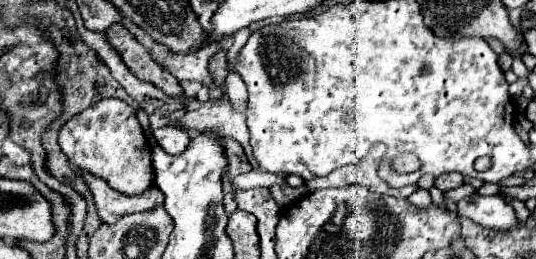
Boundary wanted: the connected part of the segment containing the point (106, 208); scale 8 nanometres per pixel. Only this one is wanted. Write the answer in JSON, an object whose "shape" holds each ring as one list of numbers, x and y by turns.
{"shape":[[82,172,82,176,84,176,86,184,90,186,96,206,98,206,98,214,106,224,116,224,126,214,146,212,146,210,152,210,152,208,164,204,164,194,156,186,152,186,150,190,146,190,140,196,126,196,126,194,114,190,110,184,106,184,106,180,102,180,94,174]]}

